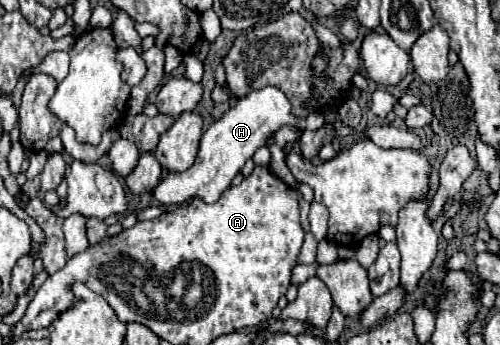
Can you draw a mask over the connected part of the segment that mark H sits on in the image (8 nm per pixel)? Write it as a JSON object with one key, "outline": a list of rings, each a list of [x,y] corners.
{"outline":[[[263,87],[259,91],[249,93],[247,97],[239,99],[235,107],[231,107],[217,123],[213,123],[201,137],[201,149],[197,153],[195,163],[179,173],[169,171],[165,179],[153,189],[153,197],[161,205],[181,205],[189,199],[199,197],[203,203],[215,203],[219,195],[229,187],[233,177],[241,171],[247,157],[253,157],[253,153],[265,145],[267,137],[277,131],[283,125],[292,125],[300,130],[314,131],[322,127],[324,117],[320,112],[310,113],[306,118],[299,119],[291,115],[291,103],[277,87]]]}

